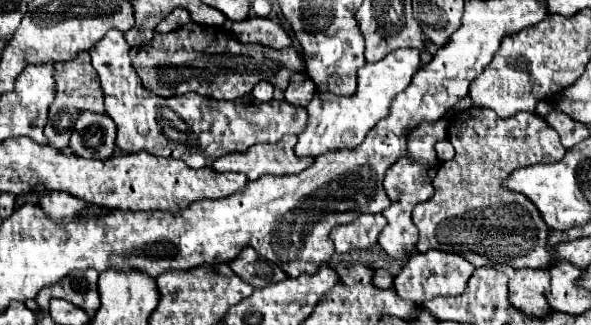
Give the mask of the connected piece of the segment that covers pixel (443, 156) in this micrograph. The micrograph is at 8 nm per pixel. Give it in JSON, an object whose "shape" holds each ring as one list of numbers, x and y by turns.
{"shape":[[445,141,435,143,435,151,437,151,439,161,449,161,449,159,453,159,453,155,455,155,453,145,451,145,451,143,445,143]]}

